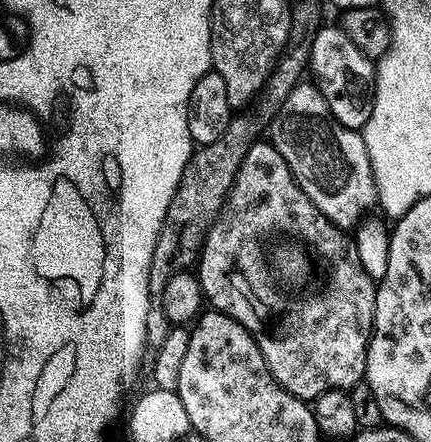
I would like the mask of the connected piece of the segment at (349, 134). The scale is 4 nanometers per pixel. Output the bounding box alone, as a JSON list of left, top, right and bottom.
[269,81,376,231]

